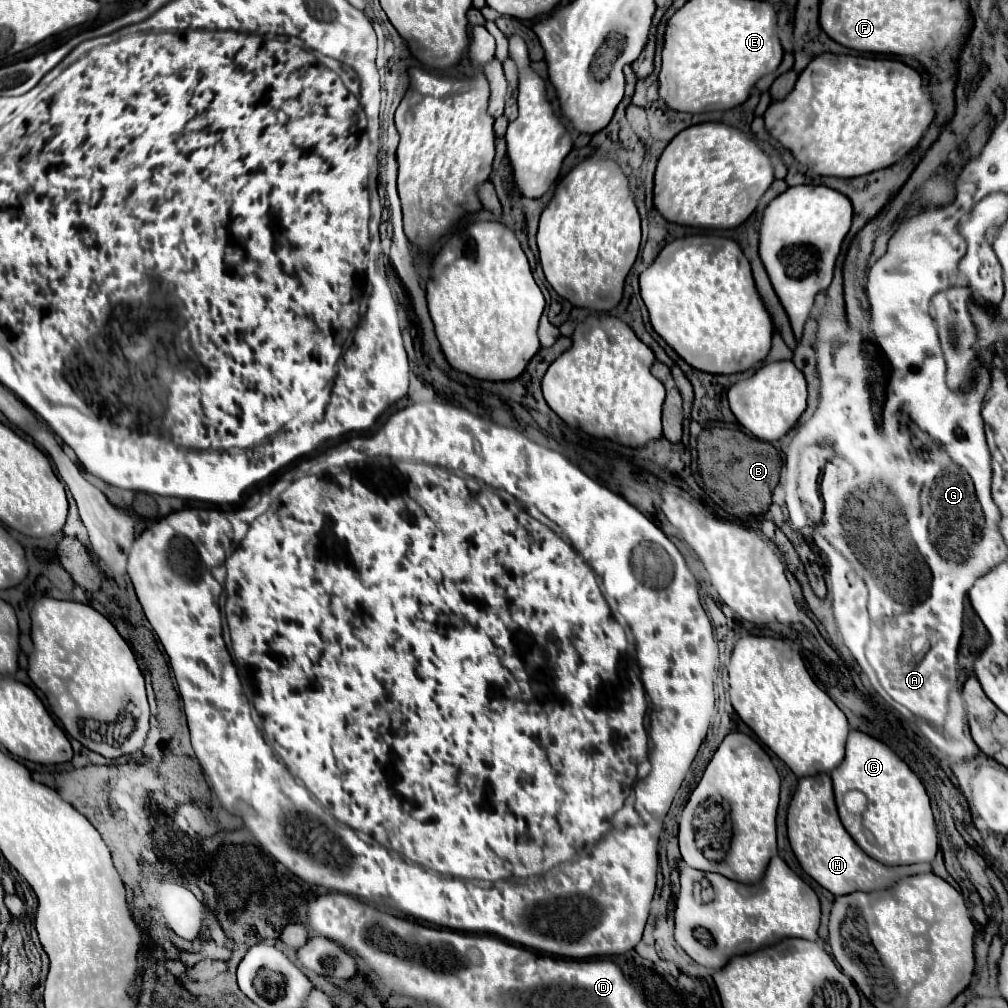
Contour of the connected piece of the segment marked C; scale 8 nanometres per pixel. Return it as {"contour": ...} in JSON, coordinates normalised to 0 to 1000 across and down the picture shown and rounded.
{"contour":[[[842,725],[838,753],[832,761],[828,761],[828,765],[824,765],[824,773],[832,811],[842,828],[862,850],[878,858],[922,856],[928,852],[932,844],[932,830],[918,781],[900,757],[878,737],[854,725]]]}

